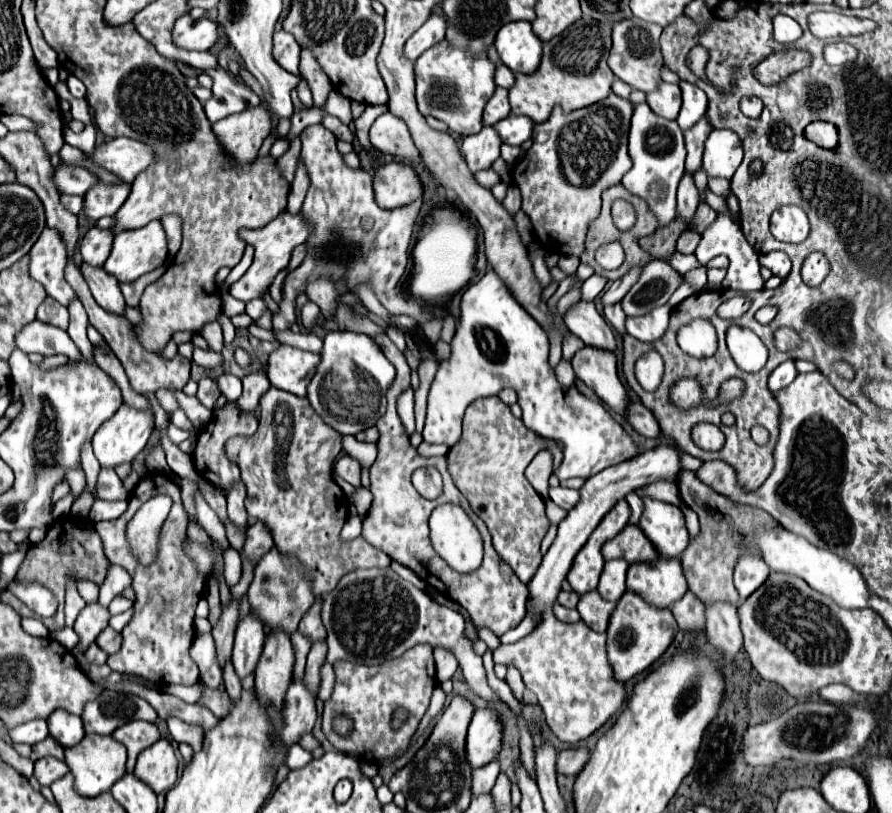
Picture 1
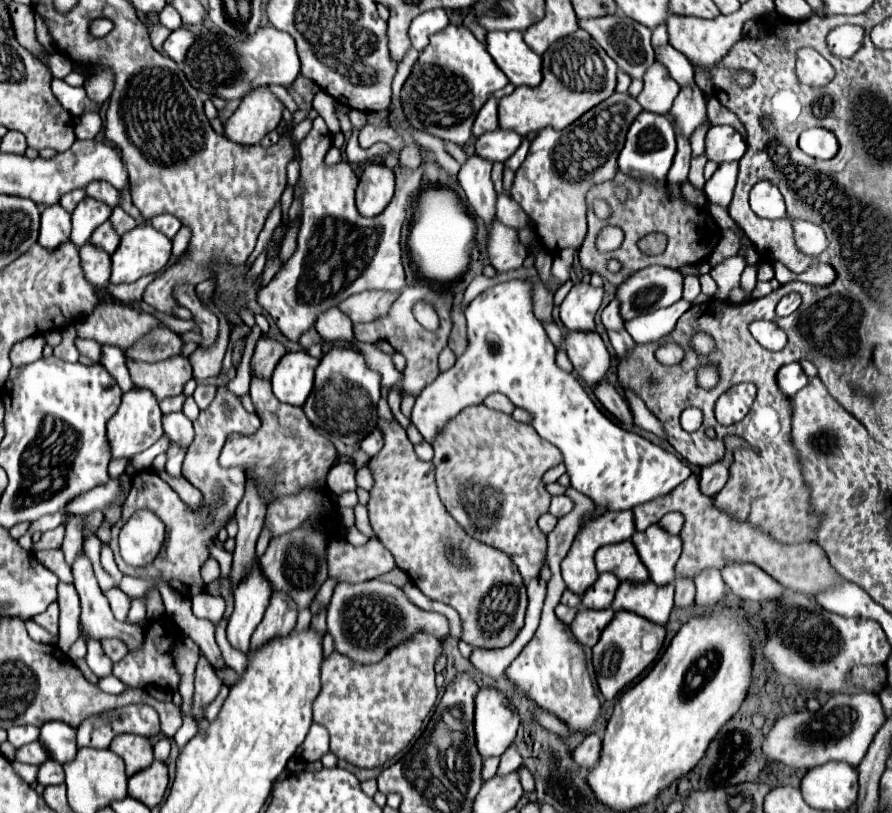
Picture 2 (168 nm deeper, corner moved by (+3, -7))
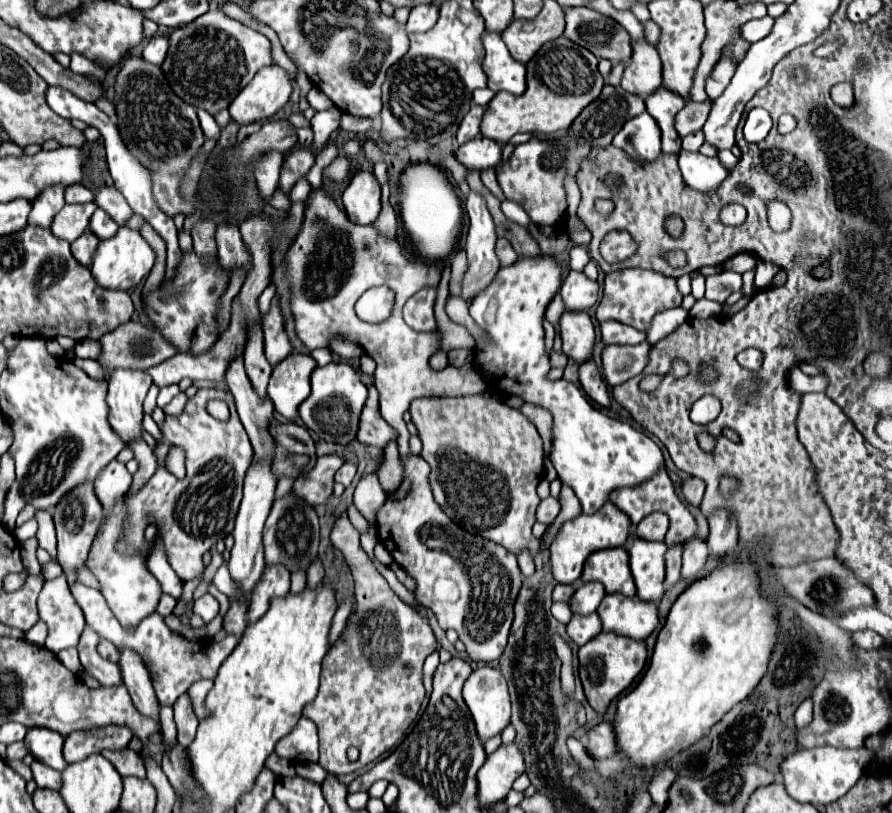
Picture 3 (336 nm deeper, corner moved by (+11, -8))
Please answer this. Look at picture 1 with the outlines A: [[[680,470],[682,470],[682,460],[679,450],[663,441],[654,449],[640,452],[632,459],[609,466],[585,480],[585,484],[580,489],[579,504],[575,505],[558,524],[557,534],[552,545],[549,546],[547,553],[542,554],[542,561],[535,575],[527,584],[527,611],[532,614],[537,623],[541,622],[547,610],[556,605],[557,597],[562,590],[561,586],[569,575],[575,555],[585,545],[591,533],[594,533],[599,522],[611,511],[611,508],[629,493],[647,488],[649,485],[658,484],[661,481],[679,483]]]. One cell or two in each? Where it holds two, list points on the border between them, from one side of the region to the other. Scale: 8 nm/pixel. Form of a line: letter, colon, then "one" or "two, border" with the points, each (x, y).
A: one

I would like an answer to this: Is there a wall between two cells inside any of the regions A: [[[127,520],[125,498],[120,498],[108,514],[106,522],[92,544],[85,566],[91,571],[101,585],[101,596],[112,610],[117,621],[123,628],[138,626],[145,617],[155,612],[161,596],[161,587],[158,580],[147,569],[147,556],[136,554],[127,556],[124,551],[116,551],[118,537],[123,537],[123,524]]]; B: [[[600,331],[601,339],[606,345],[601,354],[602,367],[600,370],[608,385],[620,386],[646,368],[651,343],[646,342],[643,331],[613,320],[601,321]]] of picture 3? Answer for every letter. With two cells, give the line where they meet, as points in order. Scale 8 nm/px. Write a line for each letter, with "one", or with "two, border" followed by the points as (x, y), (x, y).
A: one
B: two, border (644, 341), (632, 344), (610, 343), (606, 346)

